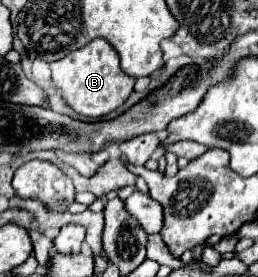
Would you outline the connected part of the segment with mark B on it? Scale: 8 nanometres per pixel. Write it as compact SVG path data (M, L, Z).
M93 39L83 49L71 51L71 55L65 55L63 59L53 61L51 71L53 71L53 83L61 91L63 99L77 113L93 117L93 119L109 115L117 107L121 107L131 95L135 85L135 79L125 75L119 69L119 55L113 51L113 47L105 39Z

